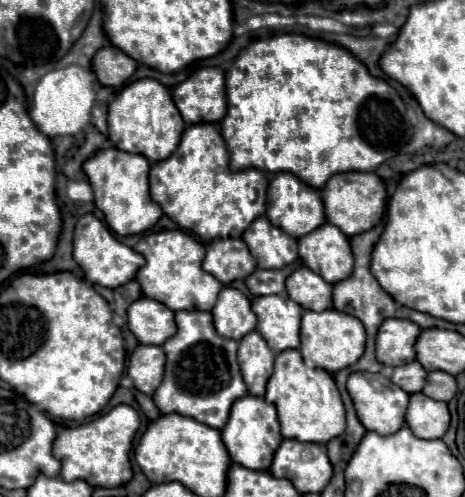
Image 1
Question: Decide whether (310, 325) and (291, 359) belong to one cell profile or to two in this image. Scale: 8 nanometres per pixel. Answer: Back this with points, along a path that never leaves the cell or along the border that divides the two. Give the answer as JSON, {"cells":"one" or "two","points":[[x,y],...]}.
{"cells":"two","points":[[298,349],[301,352],[303,361],[305,362],[305,365],[307,367],[324,369],[325,371],[328,371],[329,373],[333,374]]}

